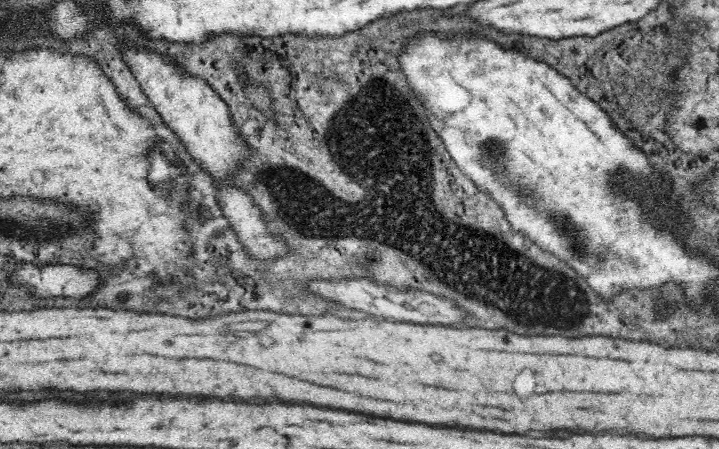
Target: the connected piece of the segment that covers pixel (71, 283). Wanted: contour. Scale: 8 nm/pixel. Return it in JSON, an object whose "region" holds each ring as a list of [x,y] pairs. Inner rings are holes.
{"region":[[[22,264],[12,270],[12,282],[28,286],[28,290],[36,296],[84,298],[96,290],[100,276],[96,272],[84,272],[74,266]]]}

